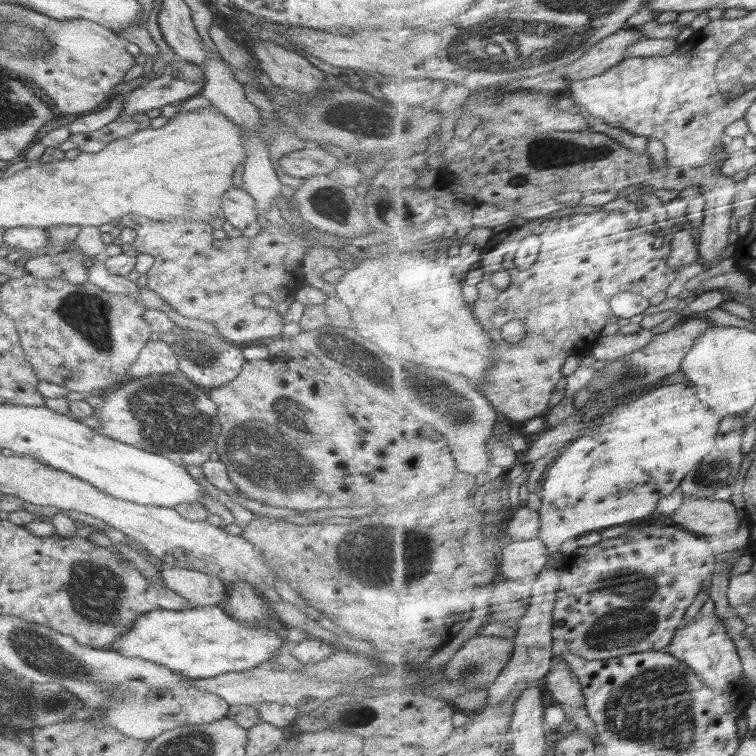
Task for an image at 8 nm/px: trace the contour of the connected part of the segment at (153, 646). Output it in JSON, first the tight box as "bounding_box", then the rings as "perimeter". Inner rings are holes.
{"bounding_box":[110,605,285,680],"perimeter":[[[216,605],[180,611],[151,610],[139,616],[125,634],[118,636],[110,650],[167,666],[191,680],[207,679],[270,665],[278,653],[285,650],[282,630],[276,622],[251,629]]]}

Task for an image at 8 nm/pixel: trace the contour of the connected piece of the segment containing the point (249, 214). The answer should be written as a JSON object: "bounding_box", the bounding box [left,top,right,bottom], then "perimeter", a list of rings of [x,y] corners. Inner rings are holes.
{"bounding_box":[222,186,261,237],"perimeter":[[[232,186],[222,196],[222,215],[245,237],[255,237],[261,230],[255,211],[255,200],[242,187]]]}

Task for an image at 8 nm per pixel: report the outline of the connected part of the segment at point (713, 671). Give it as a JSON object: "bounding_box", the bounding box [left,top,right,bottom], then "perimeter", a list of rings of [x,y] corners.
{"bounding_box":[667,612,745,692],"perimeter":[[[715,612],[707,617],[700,616],[678,630],[667,651],[686,661],[708,686],[722,692],[734,691],[745,684],[742,678],[744,666],[742,656],[738,654],[738,648],[726,630],[723,620]]]}

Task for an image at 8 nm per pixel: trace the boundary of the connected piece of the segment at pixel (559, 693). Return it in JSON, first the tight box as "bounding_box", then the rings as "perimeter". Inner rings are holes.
{"bounding_box":[546,656,587,706],"perimeter":[[[558,656],[553,660],[553,669],[547,675],[546,688],[551,691],[557,704],[564,706],[584,706],[587,698],[579,676],[573,671],[571,664]]]}

